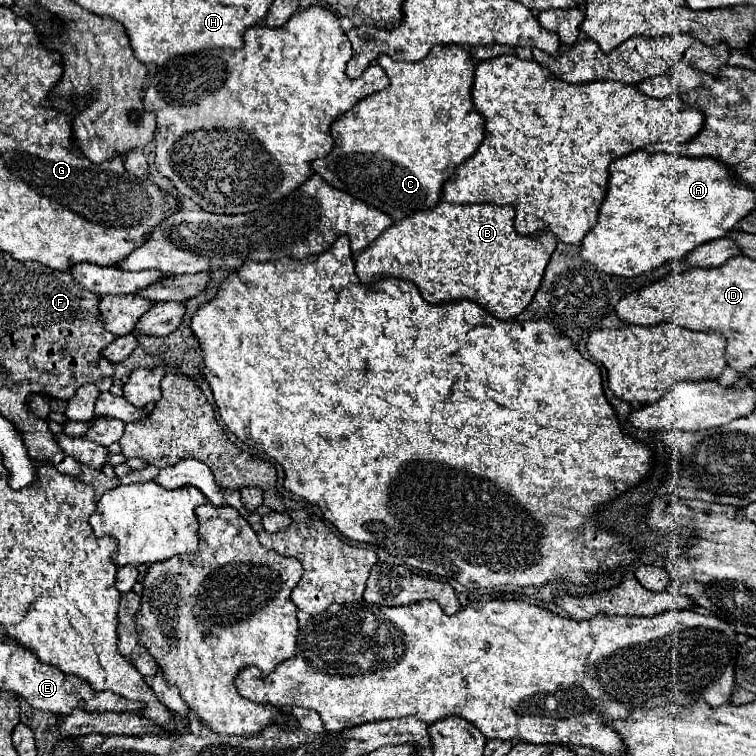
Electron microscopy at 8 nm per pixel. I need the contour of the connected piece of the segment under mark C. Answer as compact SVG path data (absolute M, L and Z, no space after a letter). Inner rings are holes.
M436 45L416 63L394 61L388 55L378 57L378 65L386 71L390 87L364 97L348 113L332 125L336 141L330 155L312 163L312 169L332 187L354 195L356 199L384 211L394 221L414 215L422 209L432 209L442 199L442 187L454 169L466 161L484 141L484 117L472 103L474 67L476 61L466 47Z

